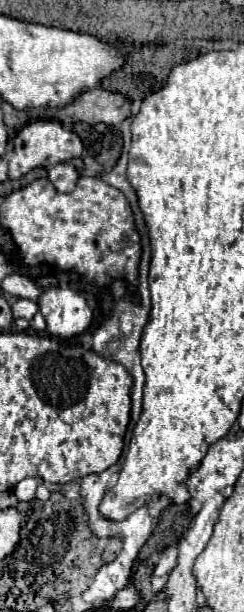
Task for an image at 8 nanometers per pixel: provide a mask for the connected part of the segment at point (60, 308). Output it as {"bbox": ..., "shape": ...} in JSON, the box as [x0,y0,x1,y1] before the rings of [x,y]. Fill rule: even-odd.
{"bbox":[39,289,93,339],"shape":[[[73,289],[43,291],[39,311],[47,321],[47,331],[59,339],[71,339],[85,333],[93,319],[87,301]]]}

